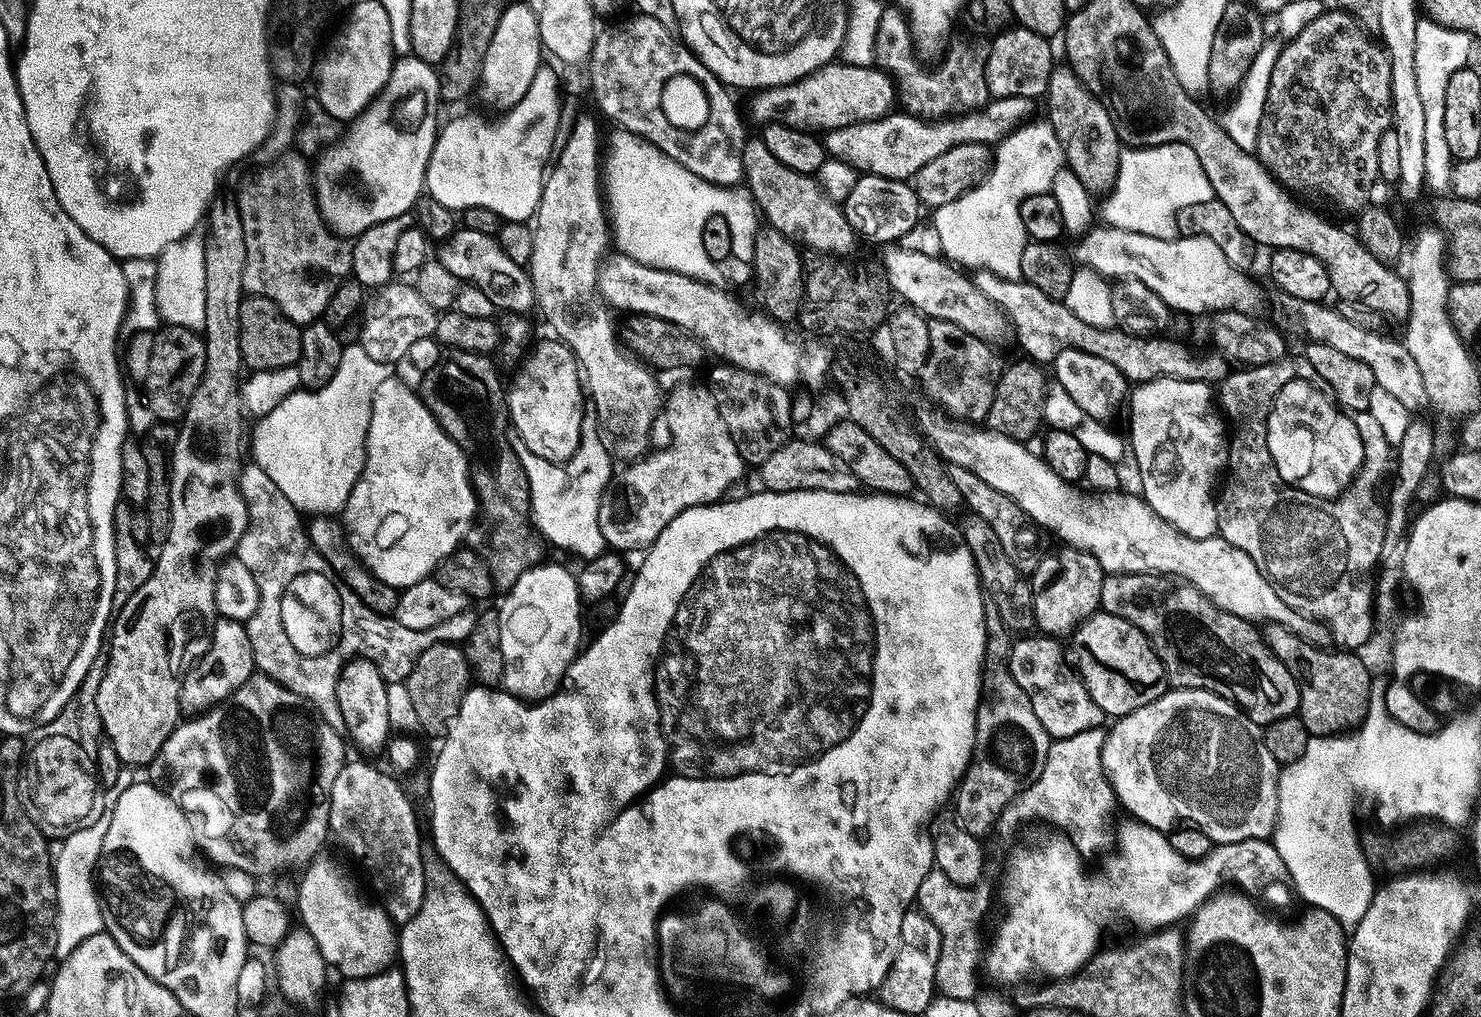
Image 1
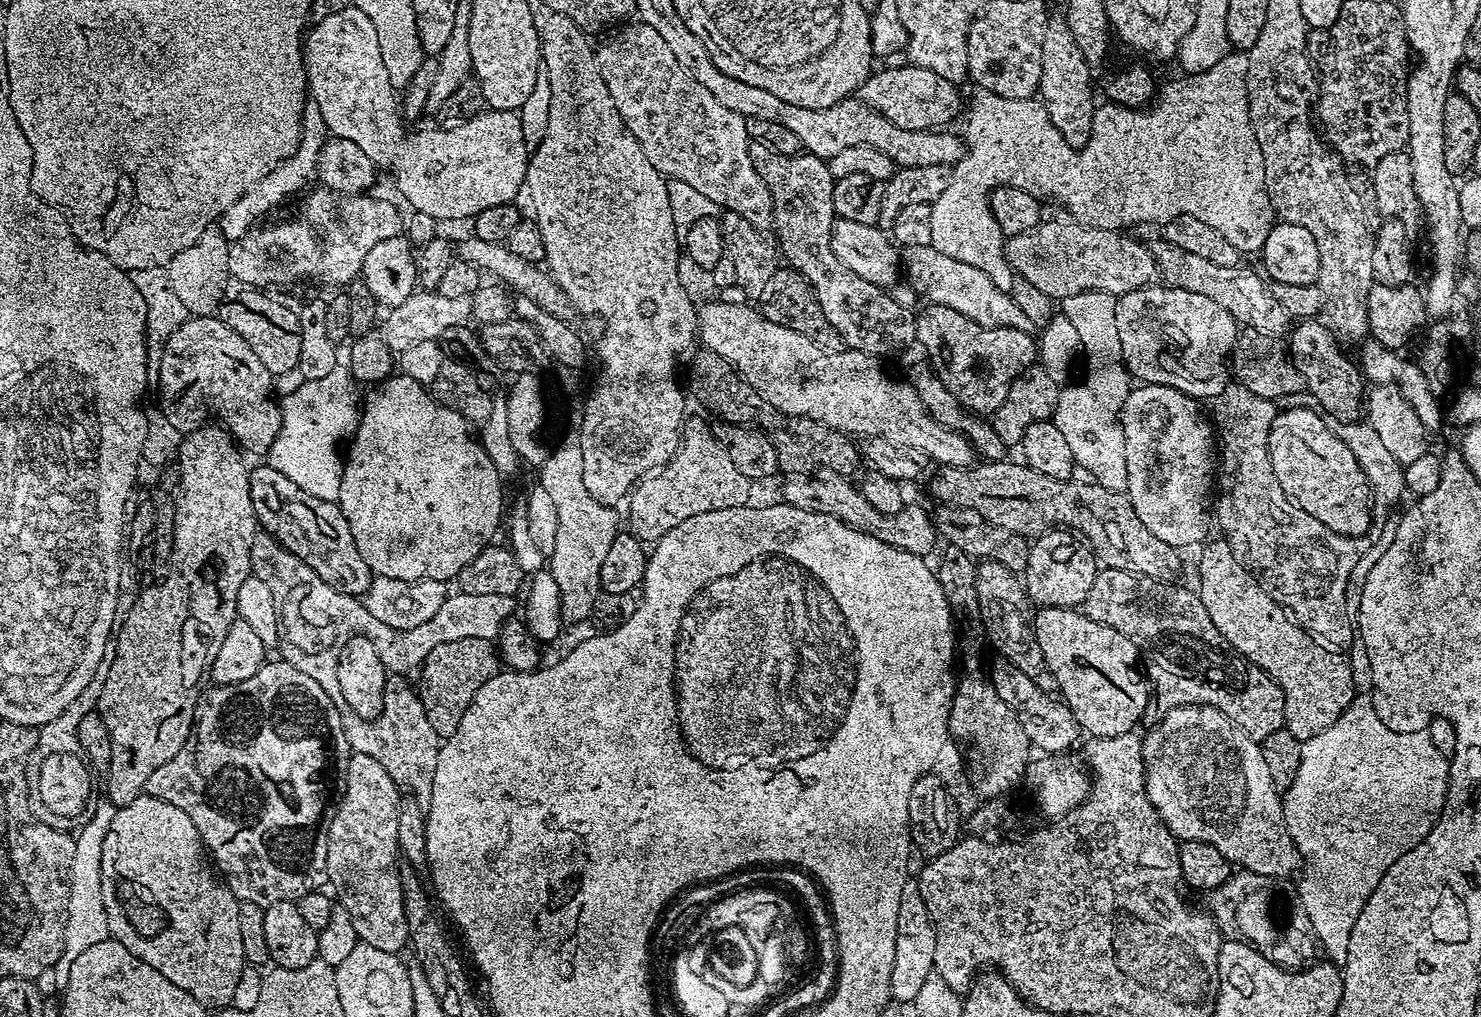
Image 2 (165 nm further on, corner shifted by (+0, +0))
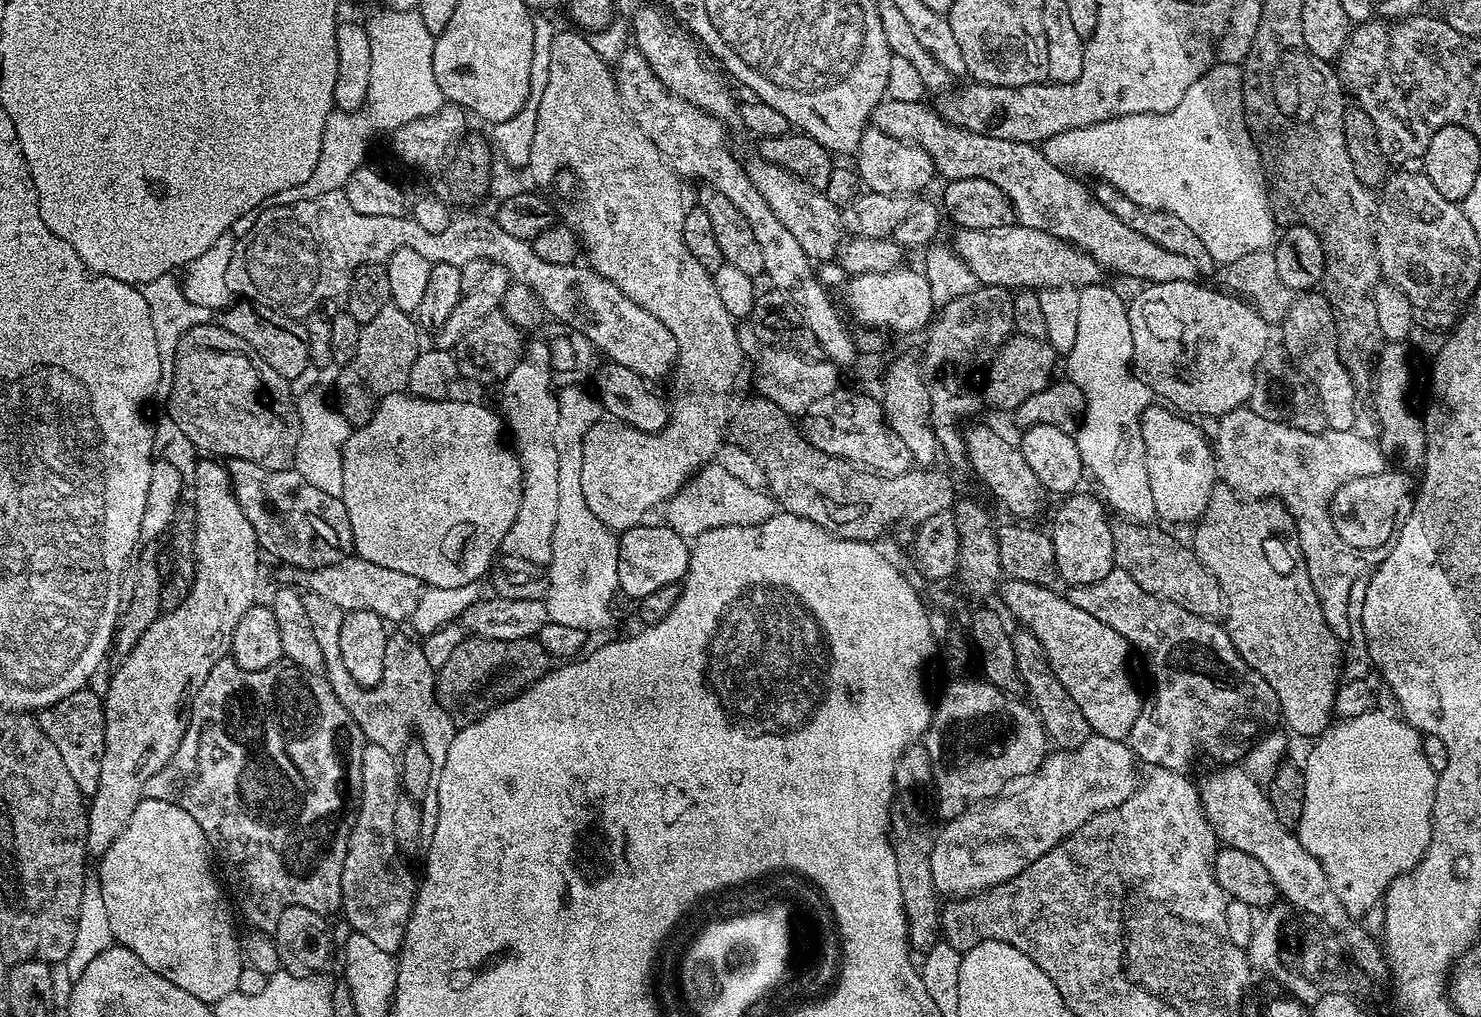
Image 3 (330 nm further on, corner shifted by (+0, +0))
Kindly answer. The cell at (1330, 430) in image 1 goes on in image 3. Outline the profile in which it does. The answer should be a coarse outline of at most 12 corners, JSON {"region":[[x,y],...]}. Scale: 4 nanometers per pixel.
{"region":[[1394,468],[1335,492],[1338,536],[1357,552],[1385,547],[1416,480]]}

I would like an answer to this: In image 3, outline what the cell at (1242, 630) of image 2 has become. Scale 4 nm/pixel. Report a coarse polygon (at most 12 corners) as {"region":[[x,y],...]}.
{"region":[[1212,489],[1190,547],[1283,723],[1333,723],[1342,640],[1294,518]]}

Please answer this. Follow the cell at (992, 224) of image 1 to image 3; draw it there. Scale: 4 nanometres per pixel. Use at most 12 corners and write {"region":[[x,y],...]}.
{"region":[[1216,62],[1178,106],[1043,141],[1063,172],[1182,218],[1217,265],[1278,225]]}

